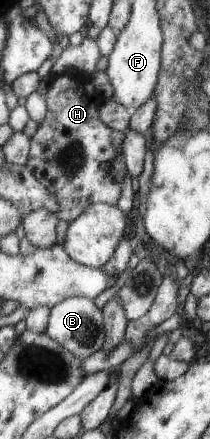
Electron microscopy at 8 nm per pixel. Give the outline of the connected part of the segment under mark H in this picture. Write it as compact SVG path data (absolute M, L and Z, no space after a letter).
M56 74L46 94L46 116L30 138L26 167L55 196L59 202L56 214L69 224L91 204L117 205L128 173L123 162L123 148L116 149L112 143L114 130L99 116L100 105L106 99L89 76Z

